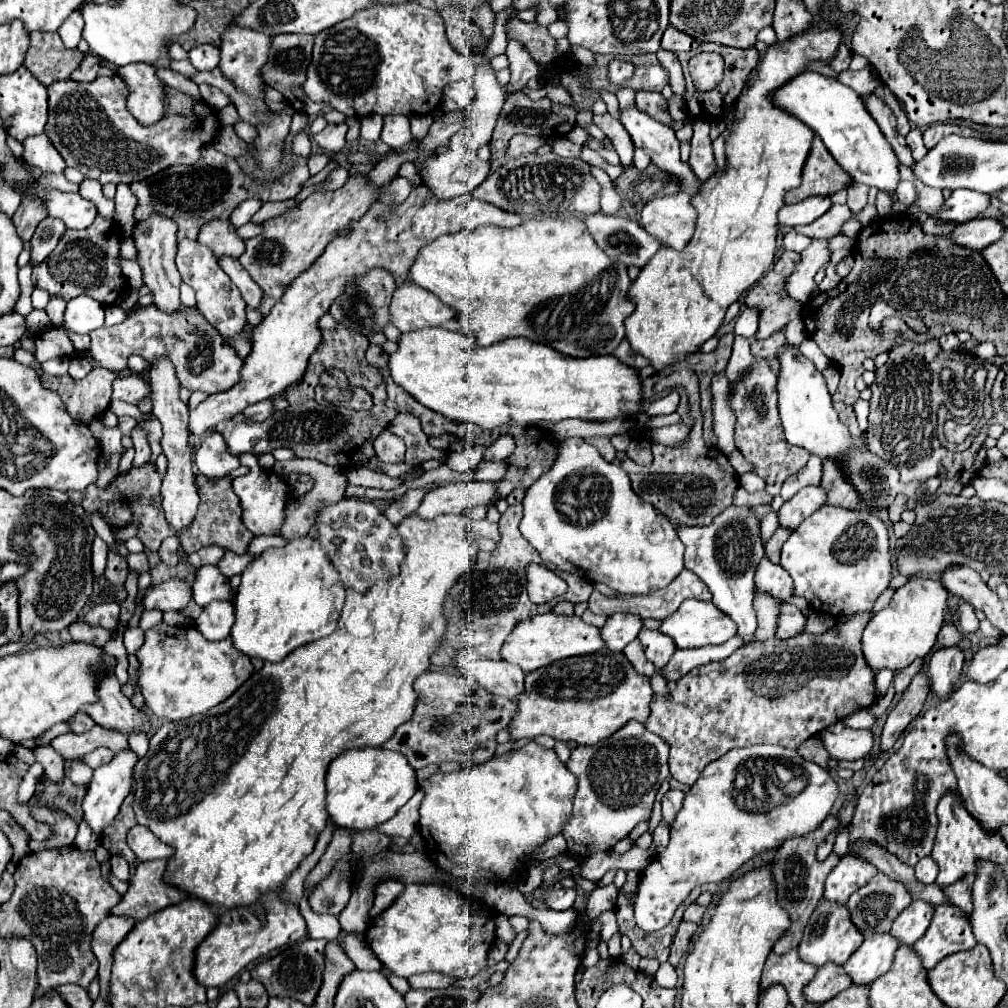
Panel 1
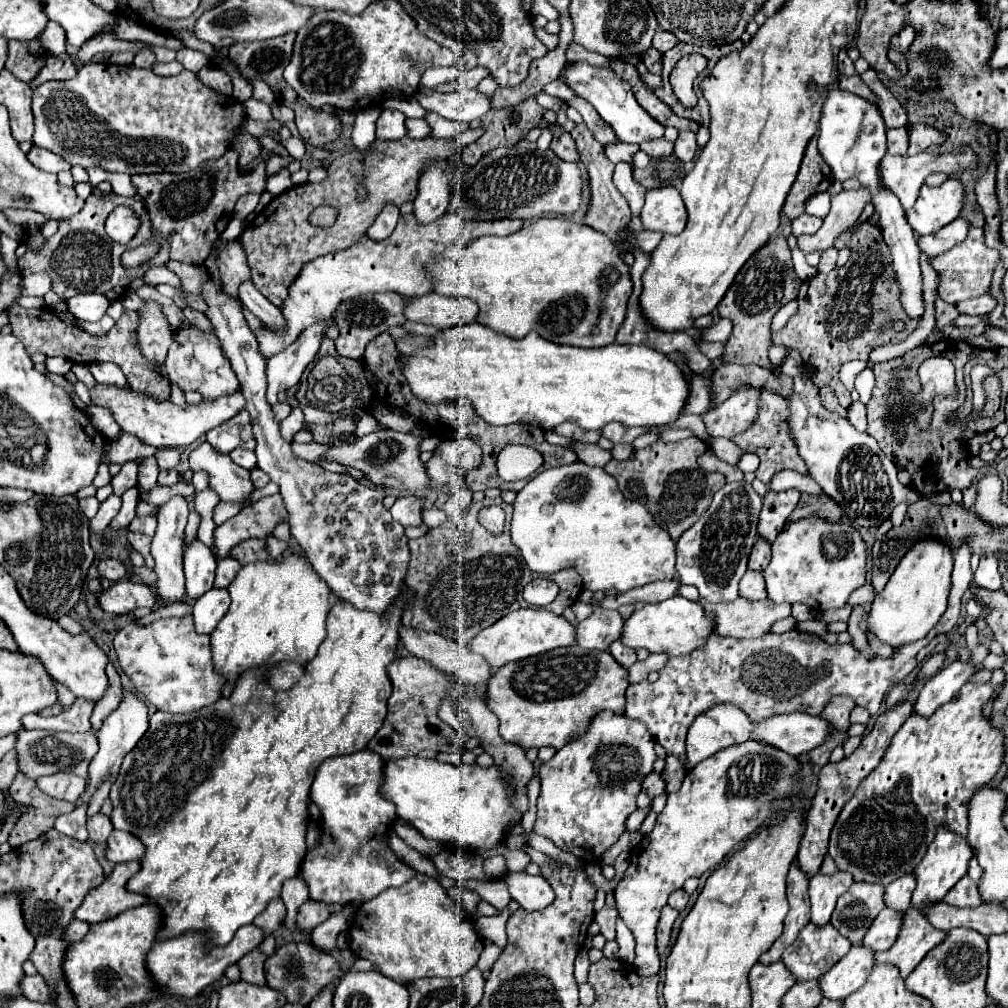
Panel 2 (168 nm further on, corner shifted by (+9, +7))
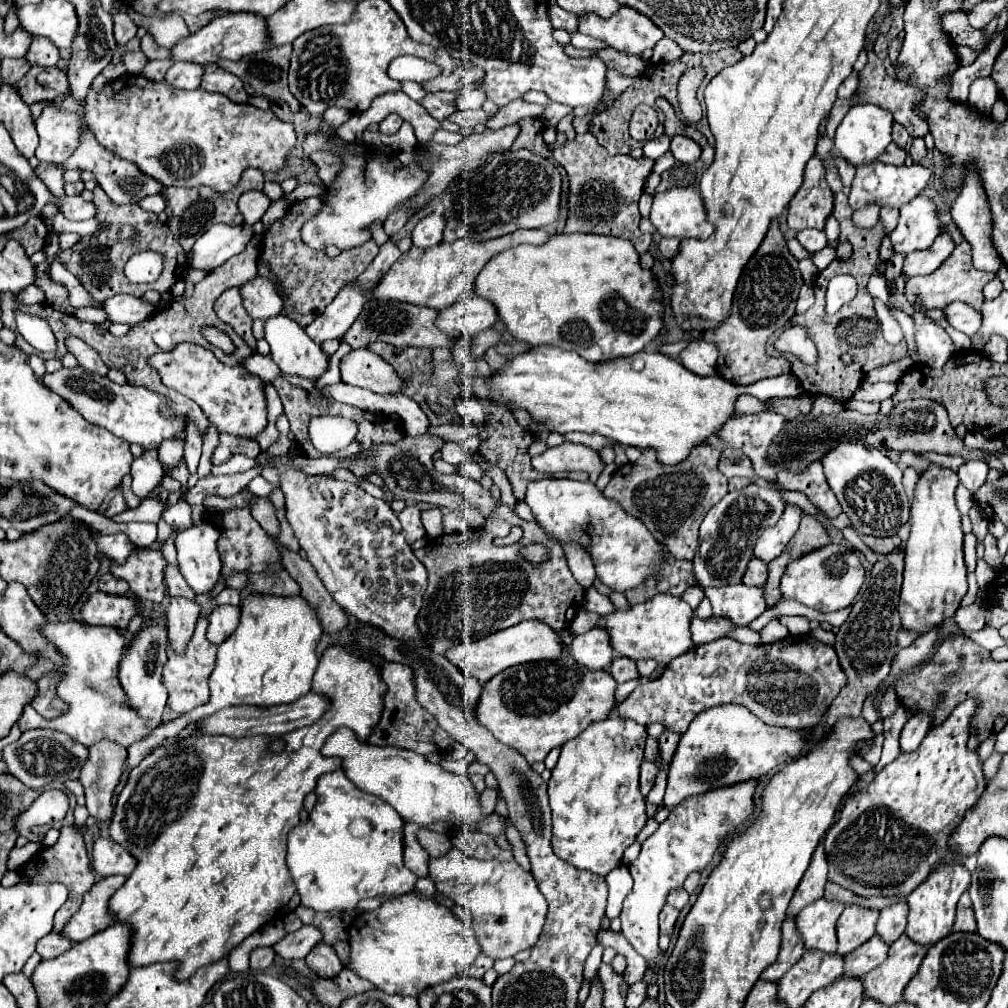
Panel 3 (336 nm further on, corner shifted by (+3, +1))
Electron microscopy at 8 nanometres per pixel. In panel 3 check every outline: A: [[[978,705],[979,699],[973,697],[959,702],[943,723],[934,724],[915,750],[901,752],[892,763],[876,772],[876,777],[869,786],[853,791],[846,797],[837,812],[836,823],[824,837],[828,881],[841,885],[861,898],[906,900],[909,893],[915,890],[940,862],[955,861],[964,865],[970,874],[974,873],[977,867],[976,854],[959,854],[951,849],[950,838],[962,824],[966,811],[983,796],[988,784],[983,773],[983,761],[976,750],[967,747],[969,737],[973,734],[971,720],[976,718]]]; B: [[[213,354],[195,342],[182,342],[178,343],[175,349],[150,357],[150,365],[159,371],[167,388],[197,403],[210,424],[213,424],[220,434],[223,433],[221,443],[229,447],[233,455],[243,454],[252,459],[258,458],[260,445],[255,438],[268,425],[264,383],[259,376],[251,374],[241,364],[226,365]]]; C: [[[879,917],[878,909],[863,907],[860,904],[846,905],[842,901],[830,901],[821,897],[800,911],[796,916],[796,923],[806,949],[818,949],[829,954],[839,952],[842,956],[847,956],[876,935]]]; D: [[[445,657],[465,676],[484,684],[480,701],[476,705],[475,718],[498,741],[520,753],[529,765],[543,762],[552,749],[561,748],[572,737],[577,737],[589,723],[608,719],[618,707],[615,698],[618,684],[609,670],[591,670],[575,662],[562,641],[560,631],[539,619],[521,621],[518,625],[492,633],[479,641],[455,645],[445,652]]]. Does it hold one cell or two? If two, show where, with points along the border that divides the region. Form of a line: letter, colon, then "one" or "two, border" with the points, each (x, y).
A: one
B: two, border (223, 433), (228, 432), (254, 438)
C: two, border (846, 905), (836, 920), (835, 925), (837, 951)
D: two, border (567, 651), (553, 659), (514, 664), (498, 672), (484, 684)

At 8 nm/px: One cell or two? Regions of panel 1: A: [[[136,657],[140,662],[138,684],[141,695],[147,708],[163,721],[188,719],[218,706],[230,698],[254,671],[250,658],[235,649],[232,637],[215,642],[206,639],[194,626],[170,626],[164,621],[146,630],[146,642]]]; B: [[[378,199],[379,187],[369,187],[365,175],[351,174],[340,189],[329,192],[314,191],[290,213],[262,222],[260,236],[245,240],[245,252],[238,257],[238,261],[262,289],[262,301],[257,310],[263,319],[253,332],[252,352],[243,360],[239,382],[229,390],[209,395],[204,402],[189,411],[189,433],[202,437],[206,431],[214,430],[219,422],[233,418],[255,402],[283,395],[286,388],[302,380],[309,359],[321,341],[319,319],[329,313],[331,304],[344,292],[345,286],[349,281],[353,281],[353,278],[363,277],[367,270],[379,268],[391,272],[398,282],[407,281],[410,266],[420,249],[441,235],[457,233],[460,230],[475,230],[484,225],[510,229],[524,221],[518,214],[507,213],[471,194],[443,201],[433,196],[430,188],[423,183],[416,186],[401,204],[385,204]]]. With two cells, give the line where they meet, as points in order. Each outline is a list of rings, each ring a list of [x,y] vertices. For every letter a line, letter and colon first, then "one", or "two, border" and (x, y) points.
A: one
B: two, border (377, 200), (325, 246), (321, 254), (286, 287), (271, 310), (263, 317)

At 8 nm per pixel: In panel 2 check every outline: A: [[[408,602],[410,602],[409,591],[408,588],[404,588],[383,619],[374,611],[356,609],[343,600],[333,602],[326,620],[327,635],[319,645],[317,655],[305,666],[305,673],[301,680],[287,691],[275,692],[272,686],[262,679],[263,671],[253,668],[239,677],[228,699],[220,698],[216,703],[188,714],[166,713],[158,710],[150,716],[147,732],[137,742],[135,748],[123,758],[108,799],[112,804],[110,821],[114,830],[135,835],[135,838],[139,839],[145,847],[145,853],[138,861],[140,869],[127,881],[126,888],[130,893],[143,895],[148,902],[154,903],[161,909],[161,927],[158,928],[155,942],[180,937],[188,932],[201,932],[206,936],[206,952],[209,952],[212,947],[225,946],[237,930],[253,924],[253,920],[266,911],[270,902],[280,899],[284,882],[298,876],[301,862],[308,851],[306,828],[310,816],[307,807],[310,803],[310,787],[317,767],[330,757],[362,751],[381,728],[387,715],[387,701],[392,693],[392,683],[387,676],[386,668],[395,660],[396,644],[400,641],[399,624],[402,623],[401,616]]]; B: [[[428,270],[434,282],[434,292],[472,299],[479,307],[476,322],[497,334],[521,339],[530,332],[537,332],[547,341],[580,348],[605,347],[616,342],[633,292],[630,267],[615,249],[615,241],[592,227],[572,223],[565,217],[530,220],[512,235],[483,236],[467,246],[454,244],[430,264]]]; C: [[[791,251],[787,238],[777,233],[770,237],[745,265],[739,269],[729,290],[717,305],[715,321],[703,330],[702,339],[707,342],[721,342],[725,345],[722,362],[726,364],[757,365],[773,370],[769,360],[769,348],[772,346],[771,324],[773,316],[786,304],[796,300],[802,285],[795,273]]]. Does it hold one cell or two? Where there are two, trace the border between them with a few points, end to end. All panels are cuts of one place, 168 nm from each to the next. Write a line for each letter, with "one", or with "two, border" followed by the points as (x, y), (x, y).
A: one
B: one
C: two, border (717, 318), (726, 317), (732, 323), (732, 330), (724, 343)

